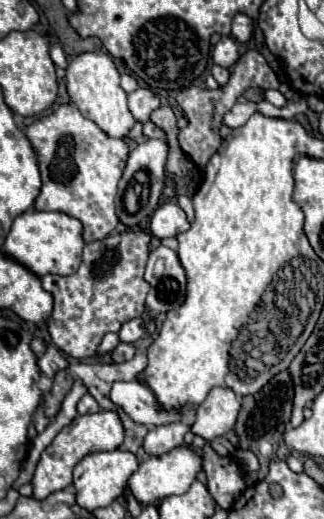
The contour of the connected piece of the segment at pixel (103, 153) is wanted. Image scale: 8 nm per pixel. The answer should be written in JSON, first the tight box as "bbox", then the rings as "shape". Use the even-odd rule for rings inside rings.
{"bbox":[25,104,129,242],"shape":[[[63,104],[53,114],[35,120],[25,134],[37,150],[43,178],[35,210],[59,210],[81,220],[85,242],[107,238],[119,226],[115,196],[129,158],[129,140],[107,136],[95,122],[81,116],[73,104]]]}

